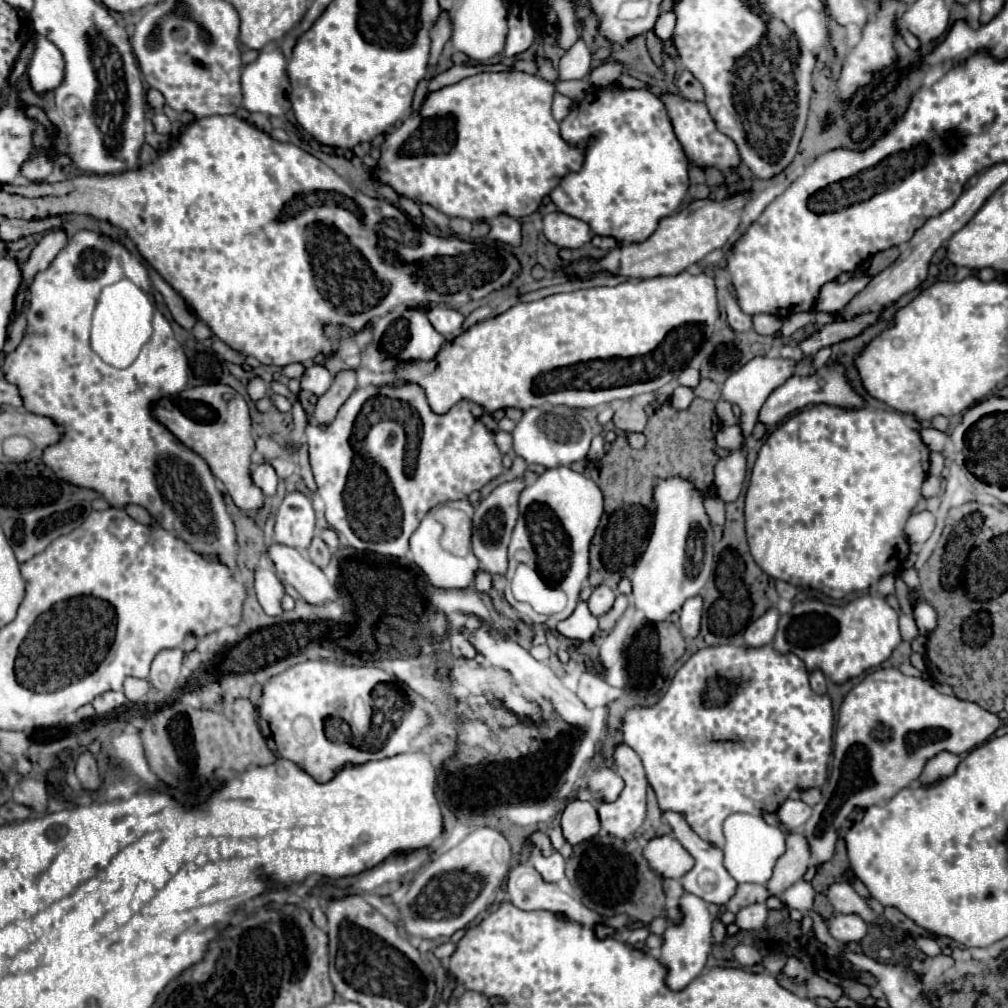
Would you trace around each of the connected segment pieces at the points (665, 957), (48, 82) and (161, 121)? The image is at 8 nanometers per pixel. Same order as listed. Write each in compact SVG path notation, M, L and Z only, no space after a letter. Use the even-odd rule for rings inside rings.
M685 893L679 899L679 907L685 913L685 919L681 925L669 925L667 931L663 933L663 945L661 945L661 963L667 969L665 975L665 985L671 991L683 991L693 979L697 979L707 963L709 951L713 947L711 939L711 927L713 927L713 917L707 909L707 903L691 893Z
M35 35L35 53L27 67L29 81L35 93L45 93L55 89L63 79L63 57L51 41Z
M155 113L151 121L153 121L153 127L157 133L171 133L171 121L163 113Z

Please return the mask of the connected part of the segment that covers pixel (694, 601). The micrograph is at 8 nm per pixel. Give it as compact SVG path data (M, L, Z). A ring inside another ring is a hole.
M691 597L683 603L681 607L681 631L685 637L695 637L699 633L699 623L701 623L701 611L703 611L703 599Z

